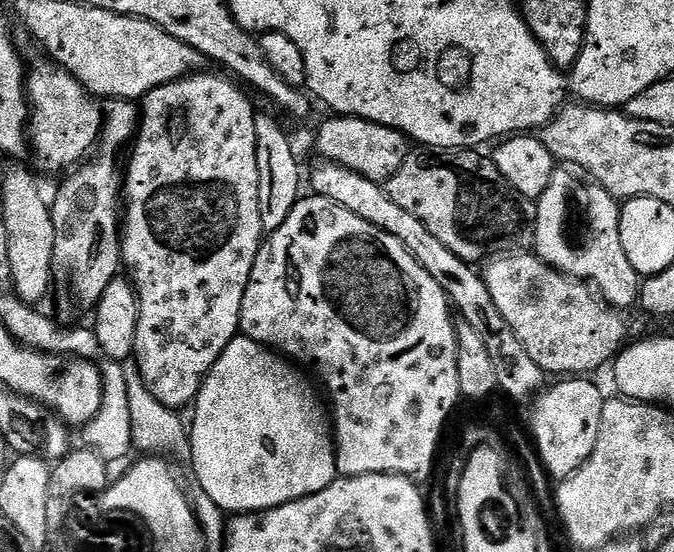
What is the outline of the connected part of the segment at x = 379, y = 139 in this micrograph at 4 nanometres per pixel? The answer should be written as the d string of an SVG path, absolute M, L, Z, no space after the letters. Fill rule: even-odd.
M332 114L329 117L316 132L316 148L320 151L320 160L346 166L381 186L387 185L389 178L398 174L398 166L406 162L410 151L408 137L403 136L398 130L357 116Z

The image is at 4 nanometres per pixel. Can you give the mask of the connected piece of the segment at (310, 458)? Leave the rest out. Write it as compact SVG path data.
M243 334L237 335L214 362L194 401L196 417L190 422L190 457L195 483L225 514L277 508L318 494L338 479L330 412L321 393L312 389L307 378L295 363Z

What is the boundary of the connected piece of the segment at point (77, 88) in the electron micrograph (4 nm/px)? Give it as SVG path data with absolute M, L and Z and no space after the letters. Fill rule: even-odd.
M47 63L38 65L33 72L31 69L26 76L30 101L30 148L34 156L36 152L46 171L63 173L89 159L100 138L102 108L65 68Z

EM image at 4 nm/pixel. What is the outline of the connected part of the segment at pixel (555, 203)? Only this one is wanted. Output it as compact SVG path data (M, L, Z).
M557 170L550 178L550 186L535 201L535 255L565 276L594 286L604 303L625 310L639 301L642 277L630 266L626 250L622 250L621 205L603 188L576 180L575 174L572 170Z

